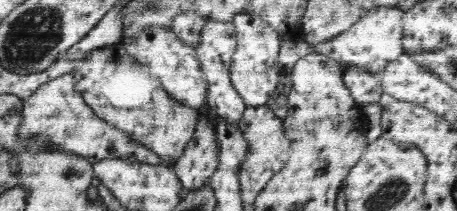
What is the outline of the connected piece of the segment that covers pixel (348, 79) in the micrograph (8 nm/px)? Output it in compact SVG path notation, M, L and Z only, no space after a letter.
M342 65L342 79L357 103L367 105L380 102L384 92L378 75L364 71L357 66Z

